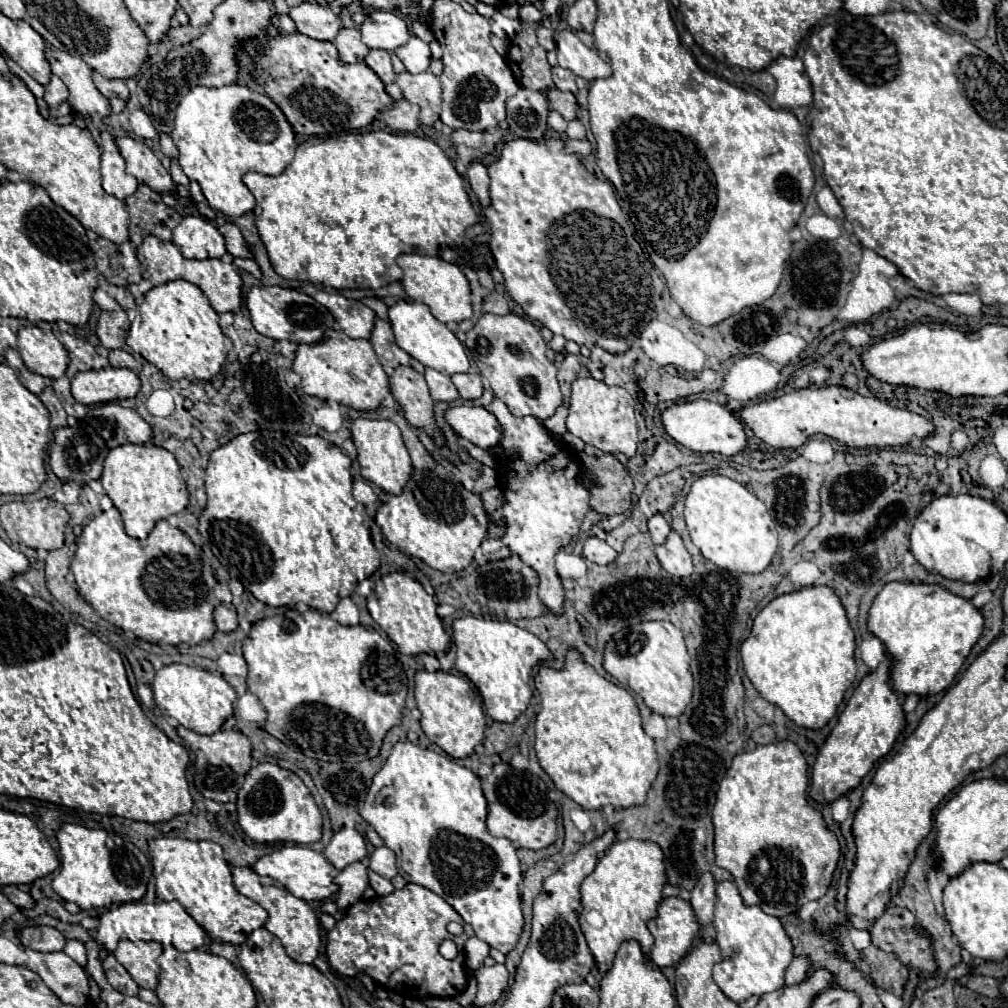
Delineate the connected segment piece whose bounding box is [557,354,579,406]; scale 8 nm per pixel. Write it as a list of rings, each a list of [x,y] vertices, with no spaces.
[[[567,354],[565,360],[559,364],[559,374],[557,374],[561,392],[563,392],[563,402],[567,406],[569,406],[569,394],[571,394],[571,382],[577,378],[577,372],[579,372],[579,356]]]

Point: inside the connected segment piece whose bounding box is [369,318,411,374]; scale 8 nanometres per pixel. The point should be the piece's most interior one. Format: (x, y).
(390, 356)

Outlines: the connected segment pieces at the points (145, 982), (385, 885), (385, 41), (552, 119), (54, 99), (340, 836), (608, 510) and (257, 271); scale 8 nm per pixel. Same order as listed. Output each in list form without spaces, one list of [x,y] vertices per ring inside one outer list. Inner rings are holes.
[[[121,940],[115,958],[119,964],[125,966],[125,970],[131,974],[131,978],[141,986],[155,990],[157,988],[157,976],[159,976],[159,964],[157,956],[163,952],[163,946],[159,942],[131,942]]]
[[[369,872],[369,884],[379,896],[387,896],[387,894],[391,894],[395,890],[393,884],[387,878],[383,878],[383,876],[375,874],[375,872]]]
[[[373,10],[361,24],[361,42],[367,48],[381,48],[393,52],[407,42],[407,22],[393,10]]]
[[[555,110],[549,112],[547,124],[549,124],[549,128],[553,128],[555,132],[565,132],[565,130],[567,130],[567,120],[565,120],[559,112],[555,112]]]
[[[51,76],[51,82],[45,86],[45,102],[51,106],[51,108],[55,108],[55,106],[59,106],[61,102],[65,102],[67,100],[67,96],[69,96],[69,90],[65,88],[65,84],[57,78],[57,76]]]
[[[343,828],[333,834],[333,838],[327,844],[327,848],[323,850],[323,854],[337,870],[343,870],[345,866],[349,866],[357,860],[365,860],[367,846],[365,846],[363,836],[357,830]]]
[[[579,454],[583,468],[591,468],[601,482],[601,488],[591,486],[591,508],[601,514],[623,514],[631,508],[633,482],[627,468],[613,456],[603,454],[599,458]]]
[[[235,258],[233,264],[235,264],[237,268],[241,268],[241,270],[247,270],[247,272],[253,274],[255,278],[261,278],[261,276],[263,276],[263,272],[261,272],[261,268],[257,266],[255,260],[241,260],[241,258]]]

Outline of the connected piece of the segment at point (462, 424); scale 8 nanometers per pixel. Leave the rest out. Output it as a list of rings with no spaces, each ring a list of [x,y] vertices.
[[[449,406],[445,420],[461,438],[479,448],[489,450],[501,440],[501,428],[495,416],[483,406]]]

